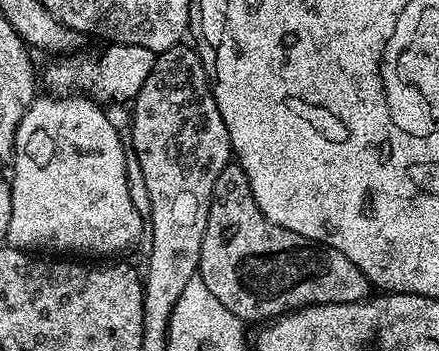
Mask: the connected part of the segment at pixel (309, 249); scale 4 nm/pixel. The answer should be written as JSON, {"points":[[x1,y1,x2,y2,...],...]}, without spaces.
{"points":[[237,162,227,164,213,186,197,276,205,282,205,286,209,286,209,294,213,294,217,302,225,306,225,310,244,322,270,322,296,308,305,308,308,304,344,304,366,300,373,292,373,286,365,274,361,274,361,270,349,262,341,250,317,244,301,234,293,234,293,230,285,230,269,222,269,218,265,218,257,206,245,170]]}

